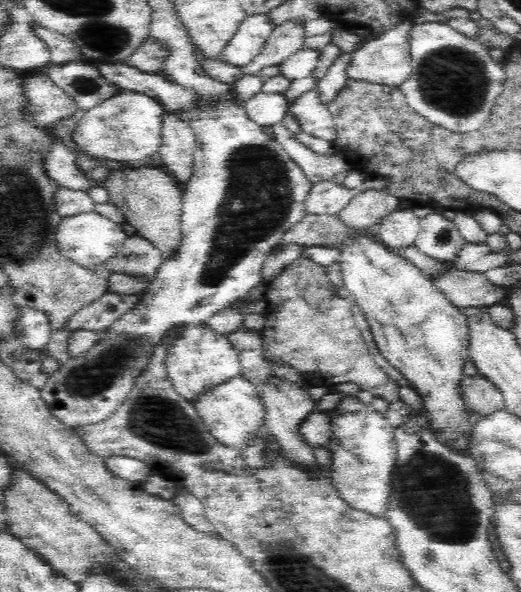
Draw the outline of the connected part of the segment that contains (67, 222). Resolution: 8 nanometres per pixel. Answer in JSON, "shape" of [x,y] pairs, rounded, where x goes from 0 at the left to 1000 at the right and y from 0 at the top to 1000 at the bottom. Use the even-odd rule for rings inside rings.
{"shape":[[[186,356],[119,368],[106,395],[115,426],[136,443],[163,451],[190,448],[221,434],[246,402],[244,394],[232,385],[232,377],[226,378]]]}

